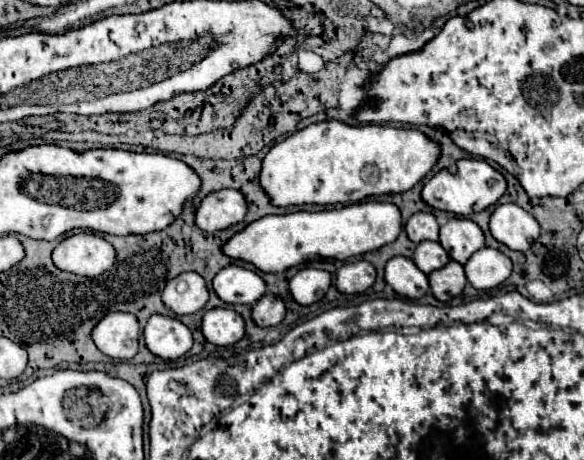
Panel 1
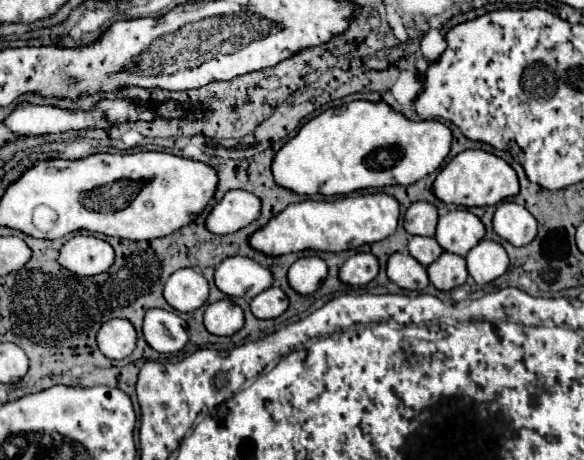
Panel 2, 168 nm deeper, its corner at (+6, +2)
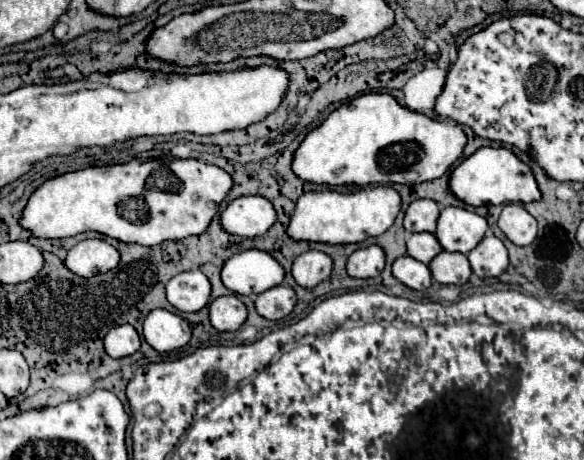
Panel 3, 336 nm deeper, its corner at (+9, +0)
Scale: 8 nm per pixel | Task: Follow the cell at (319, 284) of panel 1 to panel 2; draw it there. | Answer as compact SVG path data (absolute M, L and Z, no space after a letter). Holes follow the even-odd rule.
M320 256L298 258L288 270L288 282L298 294L312 294L326 278L328 266Z

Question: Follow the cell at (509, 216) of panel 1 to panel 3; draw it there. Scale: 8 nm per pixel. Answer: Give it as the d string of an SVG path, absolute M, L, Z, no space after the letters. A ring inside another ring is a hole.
M519 204L503 206L497 226L515 246L529 246L537 236L535 218Z

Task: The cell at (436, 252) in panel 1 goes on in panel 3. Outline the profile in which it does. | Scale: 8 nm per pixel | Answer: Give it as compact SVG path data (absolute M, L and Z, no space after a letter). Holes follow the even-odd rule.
M421 232L421 234L411 234L407 238L407 254L423 264L429 264L439 252L441 252L441 244L437 242L435 234L429 232Z

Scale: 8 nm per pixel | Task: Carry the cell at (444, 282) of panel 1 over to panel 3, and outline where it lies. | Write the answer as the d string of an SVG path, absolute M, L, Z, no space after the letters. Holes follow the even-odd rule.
M451 252L437 254L431 260L429 270L433 274L433 280L439 284L465 284L471 276L471 266L467 256Z

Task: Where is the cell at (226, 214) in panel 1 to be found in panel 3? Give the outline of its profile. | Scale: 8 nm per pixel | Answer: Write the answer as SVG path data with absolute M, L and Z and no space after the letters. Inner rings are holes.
M241 196L221 212L221 228L237 236L261 236L275 222L275 208L263 196Z

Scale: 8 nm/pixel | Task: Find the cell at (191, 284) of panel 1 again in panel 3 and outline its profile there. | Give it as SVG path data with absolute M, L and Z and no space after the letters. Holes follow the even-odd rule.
M189 270L173 276L167 284L167 300L179 312L199 312L211 294L211 284L201 270Z

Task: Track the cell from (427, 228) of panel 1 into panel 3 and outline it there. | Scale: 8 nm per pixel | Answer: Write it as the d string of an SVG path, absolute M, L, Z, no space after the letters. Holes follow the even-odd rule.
M415 200L405 212L407 232L435 232L439 208L433 200Z

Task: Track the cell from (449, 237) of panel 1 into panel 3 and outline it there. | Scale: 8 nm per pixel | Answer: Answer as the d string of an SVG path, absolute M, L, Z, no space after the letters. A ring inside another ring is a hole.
M449 206L437 220L437 240L447 252L469 254L485 236L487 220L471 210Z

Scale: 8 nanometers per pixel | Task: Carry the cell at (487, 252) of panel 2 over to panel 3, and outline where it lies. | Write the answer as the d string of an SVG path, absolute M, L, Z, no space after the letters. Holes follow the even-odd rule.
M487 234L469 254L469 264L471 270L479 276L479 278L495 278L501 276L507 266L509 266L509 258L507 258L507 248L503 246L503 242L499 238L495 238L493 234Z

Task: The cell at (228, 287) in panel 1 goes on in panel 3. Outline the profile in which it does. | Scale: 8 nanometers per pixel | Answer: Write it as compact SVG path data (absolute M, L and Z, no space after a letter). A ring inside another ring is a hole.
M243 250L223 264L221 280L233 294L257 296L283 282L283 266L267 252Z

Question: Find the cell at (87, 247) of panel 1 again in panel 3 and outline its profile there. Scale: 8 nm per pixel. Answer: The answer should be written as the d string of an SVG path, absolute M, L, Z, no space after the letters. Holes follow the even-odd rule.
M101 238L75 244L65 258L65 266L83 278L109 272L119 264L119 252Z

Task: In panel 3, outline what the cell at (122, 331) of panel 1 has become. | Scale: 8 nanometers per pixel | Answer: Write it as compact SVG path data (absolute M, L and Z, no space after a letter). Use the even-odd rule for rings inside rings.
M121 324L117 328L111 328L103 342L105 342L105 352L111 358L129 356L129 354L137 352L141 346L139 334L135 332L135 328L131 324Z

